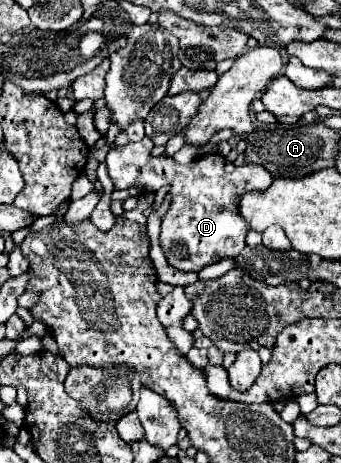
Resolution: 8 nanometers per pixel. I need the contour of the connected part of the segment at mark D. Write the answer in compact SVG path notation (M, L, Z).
M143 137L137 143L111 149L107 153L107 169L115 189L141 187L141 193L155 193L169 185L171 205L161 221L161 245L169 265L181 271L201 271L225 257L237 257L245 247L245 233L249 225L237 213L237 195L251 189L267 189L271 173L263 165L243 165L225 173L225 157L217 153L201 155L187 165L177 163L169 155L153 157L153 141Z

